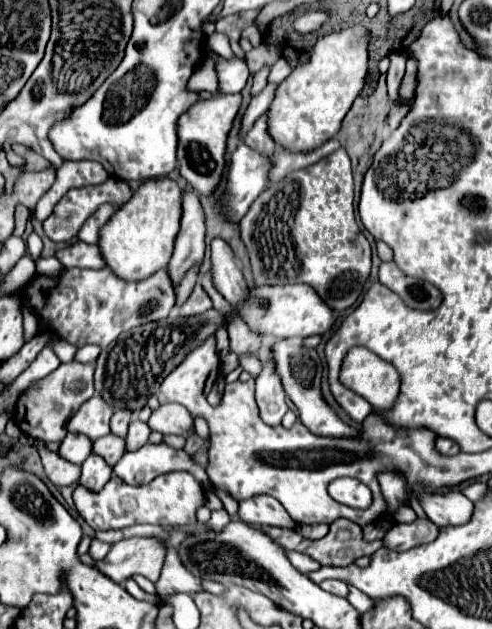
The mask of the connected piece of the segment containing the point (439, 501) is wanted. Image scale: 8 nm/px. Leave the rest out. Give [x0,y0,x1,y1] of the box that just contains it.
[418,491,474,525]

